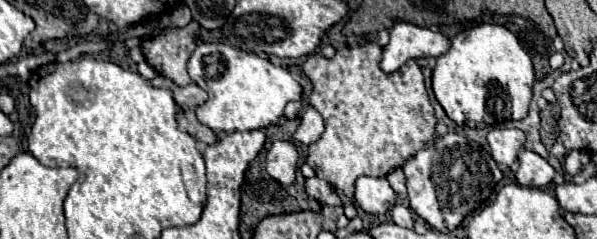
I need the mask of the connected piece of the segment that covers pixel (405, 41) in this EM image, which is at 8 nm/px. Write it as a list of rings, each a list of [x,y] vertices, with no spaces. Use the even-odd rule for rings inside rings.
[[[397,22],[389,34],[387,46],[383,46],[381,70],[385,74],[397,72],[407,60],[441,56],[449,50],[449,38],[441,32],[431,32],[409,22]]]

